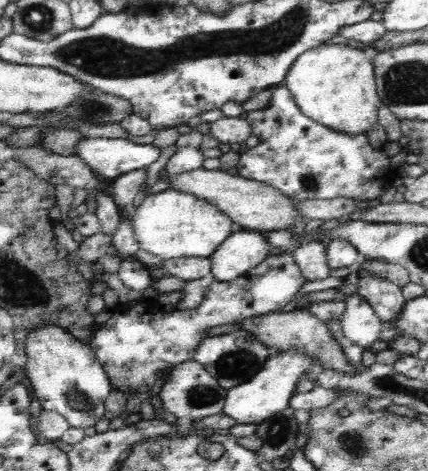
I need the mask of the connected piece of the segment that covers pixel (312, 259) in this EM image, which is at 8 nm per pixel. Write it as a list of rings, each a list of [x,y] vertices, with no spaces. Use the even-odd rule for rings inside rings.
[[[314,241],[303,243],[293,249],[291,254],[306,281],[321,281],[330,277],[331,269],[327,266],[324,243]]]

